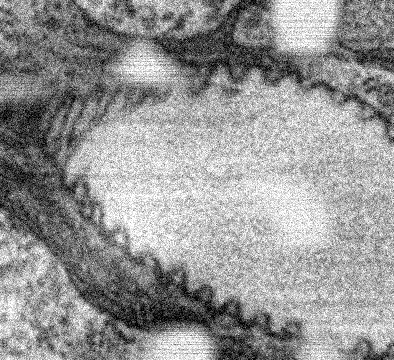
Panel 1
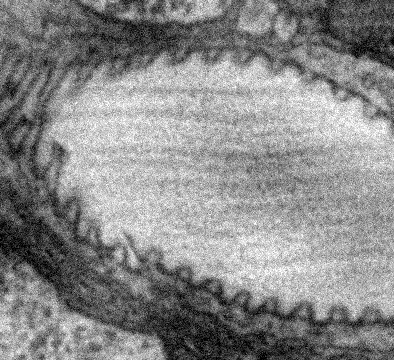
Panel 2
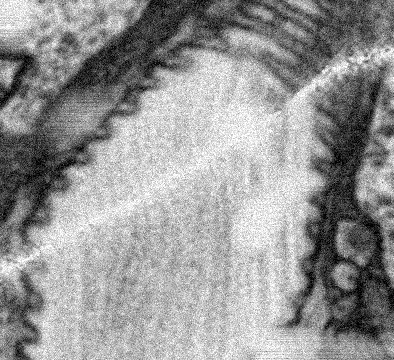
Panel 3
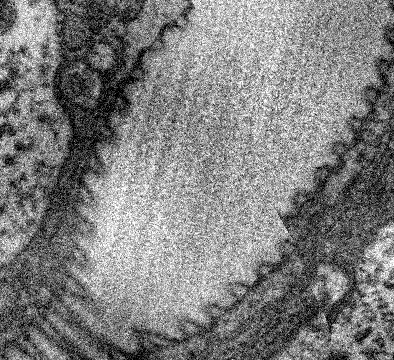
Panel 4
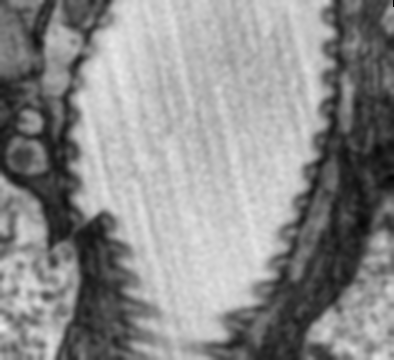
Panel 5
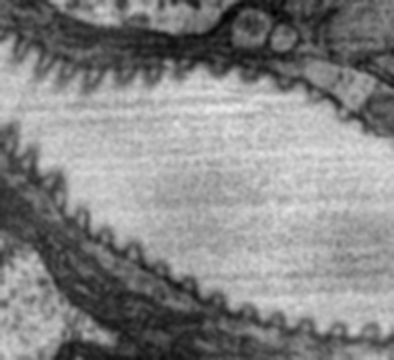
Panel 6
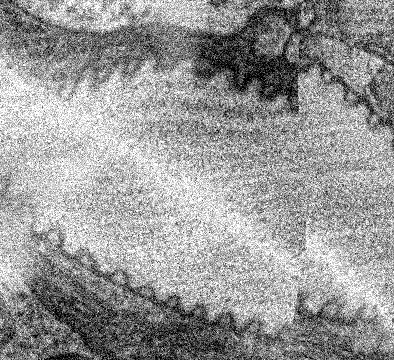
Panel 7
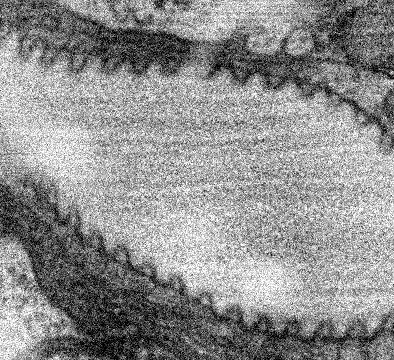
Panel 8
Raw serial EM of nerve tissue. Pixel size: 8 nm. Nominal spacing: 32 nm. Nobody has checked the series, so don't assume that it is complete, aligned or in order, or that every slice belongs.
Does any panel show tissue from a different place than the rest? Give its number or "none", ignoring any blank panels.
none

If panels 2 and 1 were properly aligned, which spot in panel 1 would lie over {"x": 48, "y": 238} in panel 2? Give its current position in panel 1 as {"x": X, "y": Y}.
{"x": 58, "y": 219}

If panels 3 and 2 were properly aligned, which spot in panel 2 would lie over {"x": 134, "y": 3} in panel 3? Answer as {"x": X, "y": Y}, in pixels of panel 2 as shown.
{"x": 12, "y": 270}

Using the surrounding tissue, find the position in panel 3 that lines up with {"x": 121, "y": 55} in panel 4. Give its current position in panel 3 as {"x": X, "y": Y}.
{"x": 327, "y": 283}

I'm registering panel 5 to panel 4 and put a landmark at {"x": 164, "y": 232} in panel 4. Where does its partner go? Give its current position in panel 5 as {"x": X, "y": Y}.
{"x": 195, "y": 218}

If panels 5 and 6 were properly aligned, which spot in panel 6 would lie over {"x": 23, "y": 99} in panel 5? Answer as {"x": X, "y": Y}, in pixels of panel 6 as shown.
{"x": 307, "y": 37}

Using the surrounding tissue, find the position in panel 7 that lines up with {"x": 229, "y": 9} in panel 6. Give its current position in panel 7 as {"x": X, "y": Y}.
{"x": 255, "y": 14}

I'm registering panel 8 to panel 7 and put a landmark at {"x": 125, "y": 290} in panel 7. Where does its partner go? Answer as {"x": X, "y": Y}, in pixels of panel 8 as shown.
{"x": 125, "y": 267}

